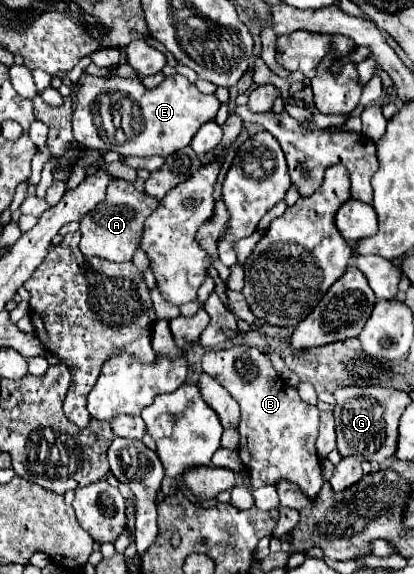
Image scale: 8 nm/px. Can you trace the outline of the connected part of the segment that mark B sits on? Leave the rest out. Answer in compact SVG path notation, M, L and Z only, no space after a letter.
M248 345L232 349L208 351L202 357L202 371L224 385L240 405L240 459L248 469L252 489L274 485L278 479L290 479L314 499L324 477L320 457L316 453L318 437L318 409L300 399L296 389L282 385L268 357Z

